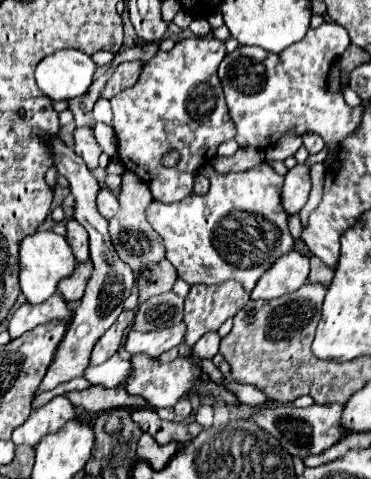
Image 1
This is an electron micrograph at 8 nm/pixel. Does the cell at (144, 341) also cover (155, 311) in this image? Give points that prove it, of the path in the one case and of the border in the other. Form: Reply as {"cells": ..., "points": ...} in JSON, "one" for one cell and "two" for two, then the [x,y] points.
{"cells":"two","points":[[132,328],[134,330],[139,330],[140,332],[153,332],[165,330],[166,328],[173,328],[174,326],[183,323]]}

